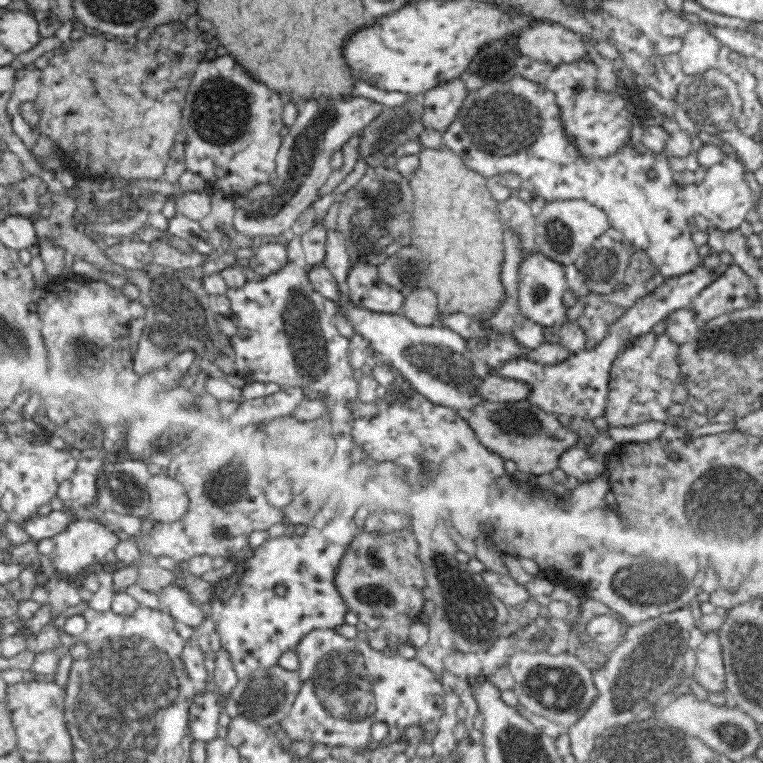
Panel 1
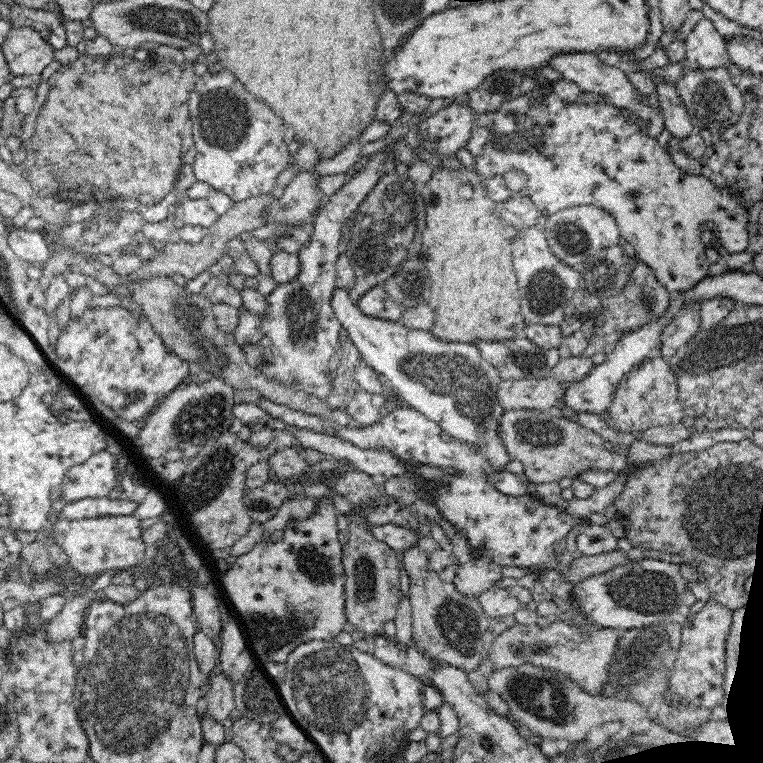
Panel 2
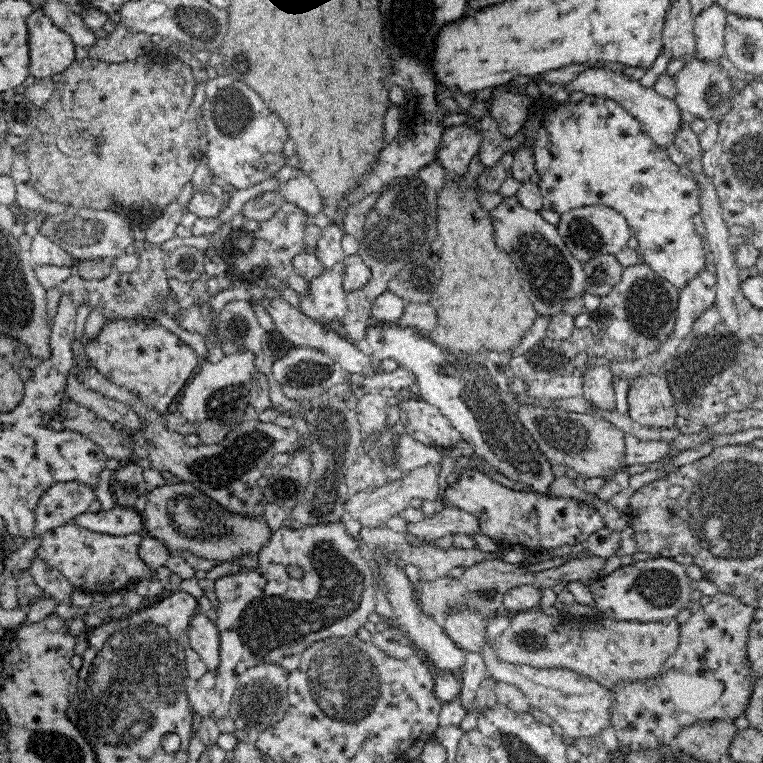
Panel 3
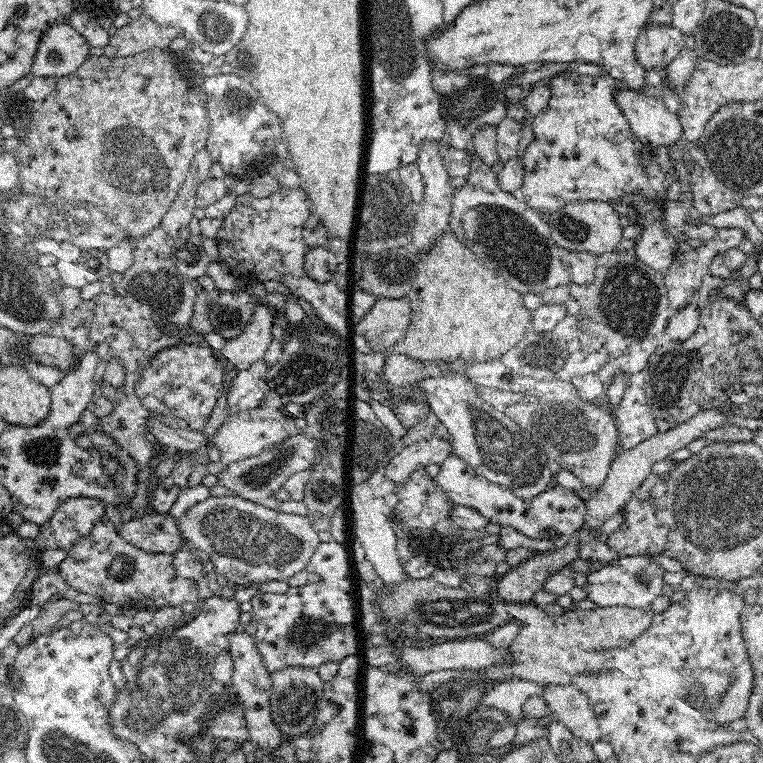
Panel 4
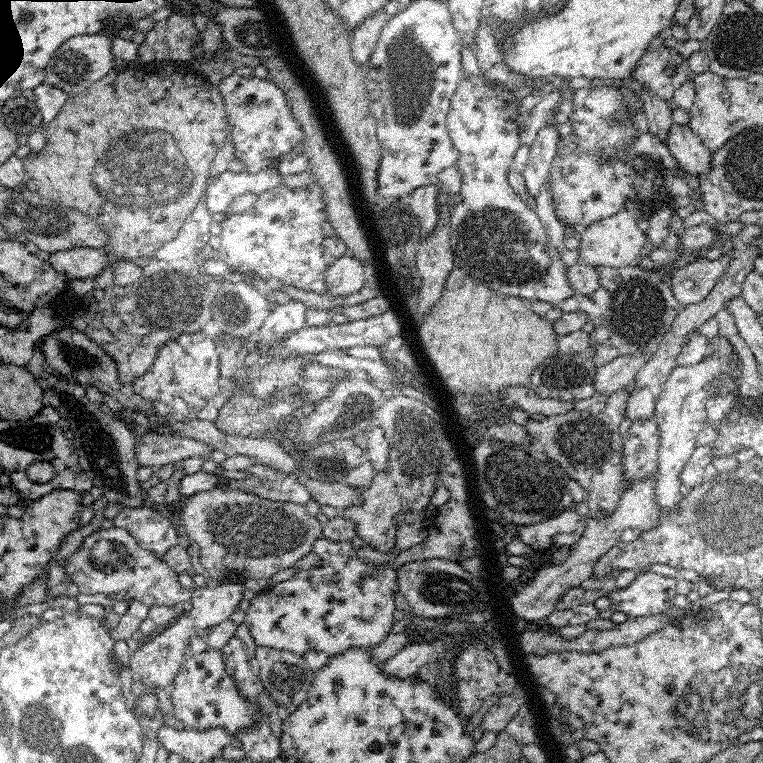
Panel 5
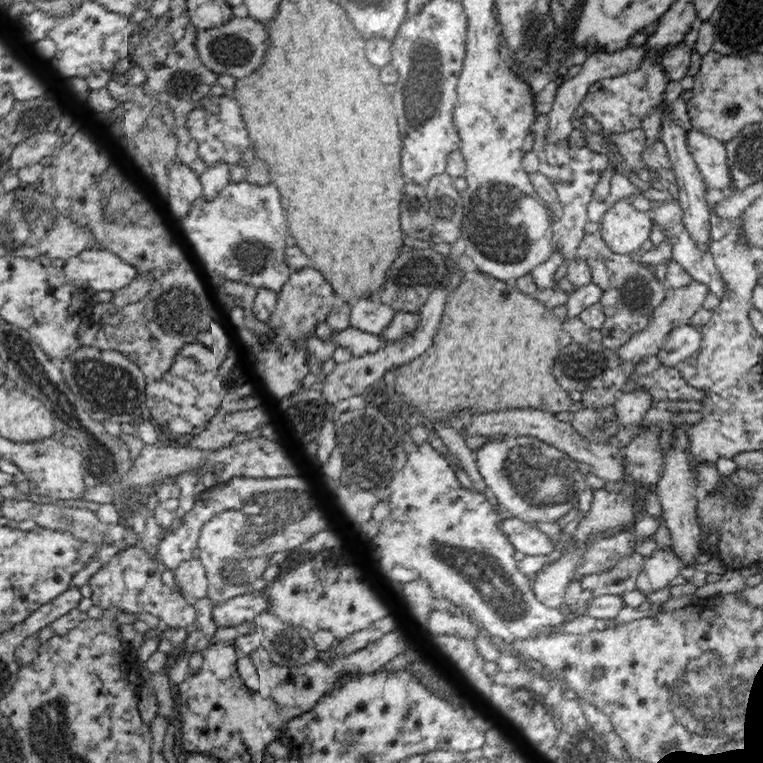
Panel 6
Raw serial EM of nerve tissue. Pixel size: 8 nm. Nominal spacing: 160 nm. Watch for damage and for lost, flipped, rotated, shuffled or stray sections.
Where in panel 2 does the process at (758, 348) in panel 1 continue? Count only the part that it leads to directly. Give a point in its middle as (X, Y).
(727, 377)

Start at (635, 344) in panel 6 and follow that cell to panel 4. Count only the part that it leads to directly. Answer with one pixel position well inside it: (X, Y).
(577, 363)

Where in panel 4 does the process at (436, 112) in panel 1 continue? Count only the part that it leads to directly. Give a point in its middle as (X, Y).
(431, 223)

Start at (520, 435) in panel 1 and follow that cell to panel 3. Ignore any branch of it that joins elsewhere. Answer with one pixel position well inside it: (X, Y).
(591, 445)

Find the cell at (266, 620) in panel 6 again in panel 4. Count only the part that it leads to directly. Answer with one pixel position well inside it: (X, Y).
(295, 704)

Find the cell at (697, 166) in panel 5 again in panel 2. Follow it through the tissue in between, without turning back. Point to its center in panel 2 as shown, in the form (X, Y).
(586, 69)

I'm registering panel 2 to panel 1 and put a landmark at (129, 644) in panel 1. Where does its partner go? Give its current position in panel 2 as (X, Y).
(134, 631)

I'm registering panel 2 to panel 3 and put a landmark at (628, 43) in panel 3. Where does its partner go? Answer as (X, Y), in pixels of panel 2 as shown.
(625, 45)

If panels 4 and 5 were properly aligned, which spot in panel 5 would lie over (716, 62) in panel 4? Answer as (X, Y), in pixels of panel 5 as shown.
(730, 73)

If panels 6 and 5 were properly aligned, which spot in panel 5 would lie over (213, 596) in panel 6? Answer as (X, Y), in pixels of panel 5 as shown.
(208, 586)

